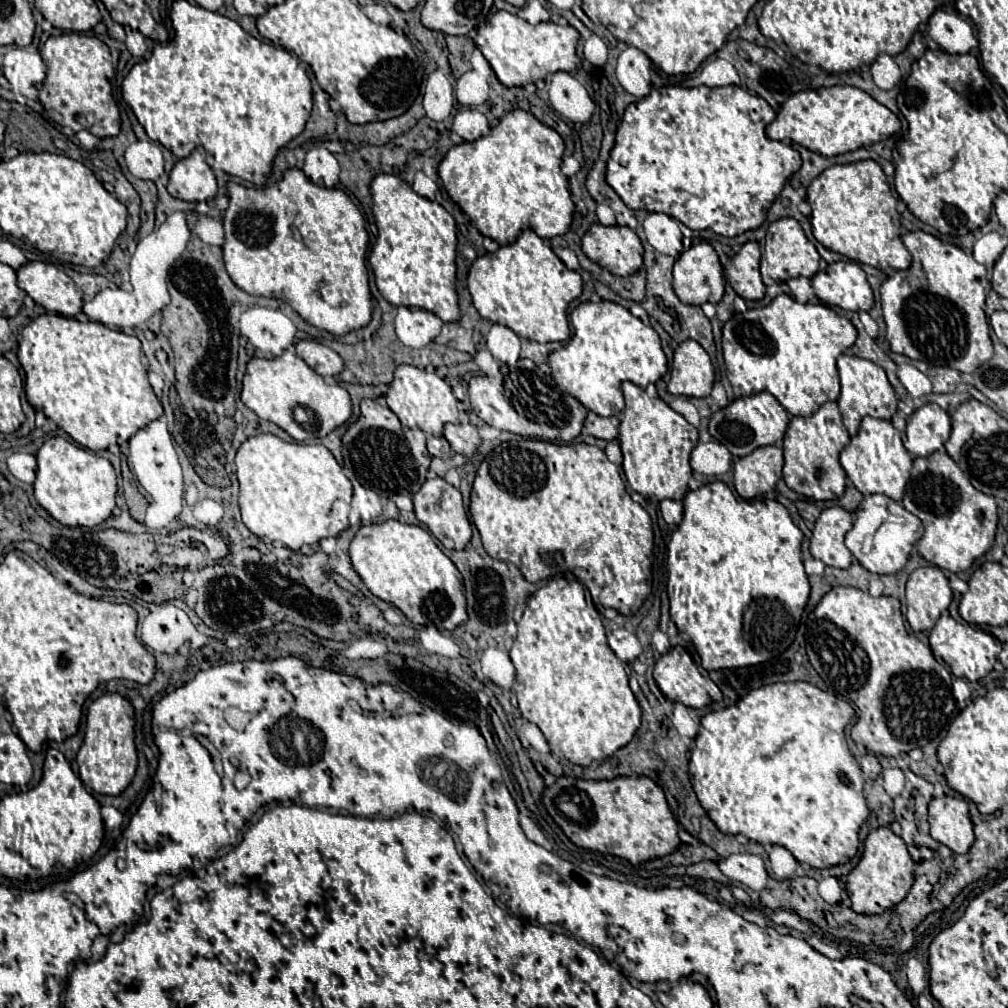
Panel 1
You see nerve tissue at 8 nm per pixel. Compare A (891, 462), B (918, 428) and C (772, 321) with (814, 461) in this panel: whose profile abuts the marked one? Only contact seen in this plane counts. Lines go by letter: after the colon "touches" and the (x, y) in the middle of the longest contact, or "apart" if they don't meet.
A: touches (840, 461)
B: apart
C: touches (814, 411)

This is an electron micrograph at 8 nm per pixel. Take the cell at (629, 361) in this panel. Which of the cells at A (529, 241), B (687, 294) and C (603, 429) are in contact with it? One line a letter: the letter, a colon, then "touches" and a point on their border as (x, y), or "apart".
A: touches (571, 330)
B: apart
C: touches (603, 416)

